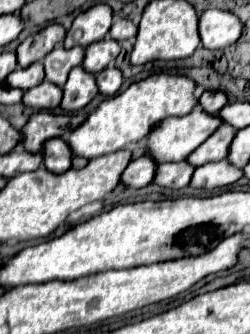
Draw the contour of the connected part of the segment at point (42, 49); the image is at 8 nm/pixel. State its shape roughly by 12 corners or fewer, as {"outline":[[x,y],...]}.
{"outline":[[50,24],[18,46],[18,64],[42,60],[66,36]]}

